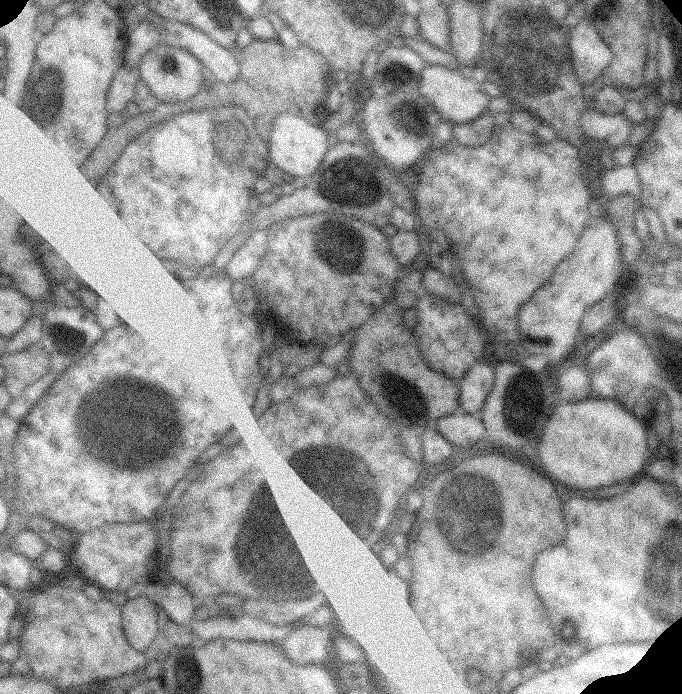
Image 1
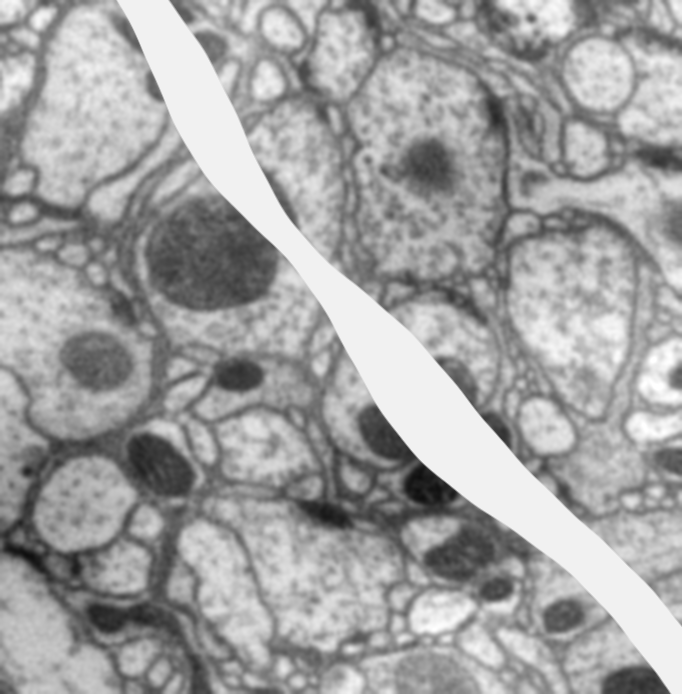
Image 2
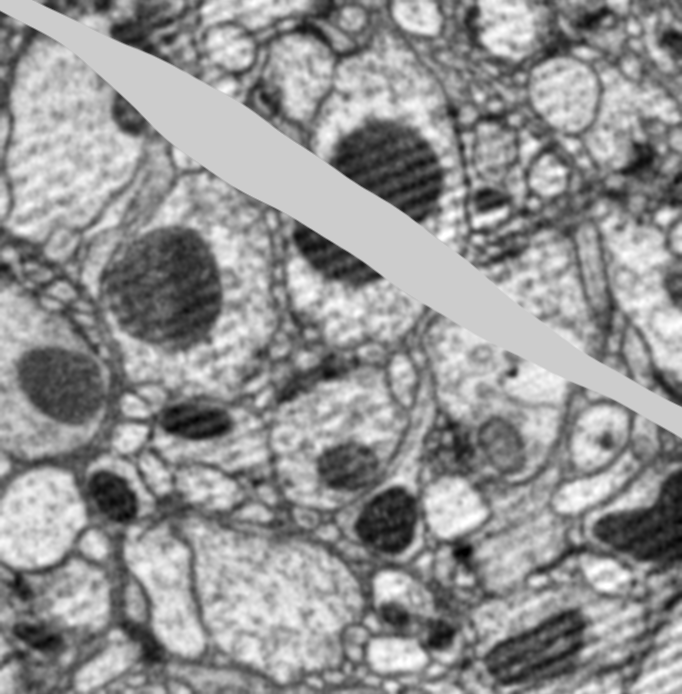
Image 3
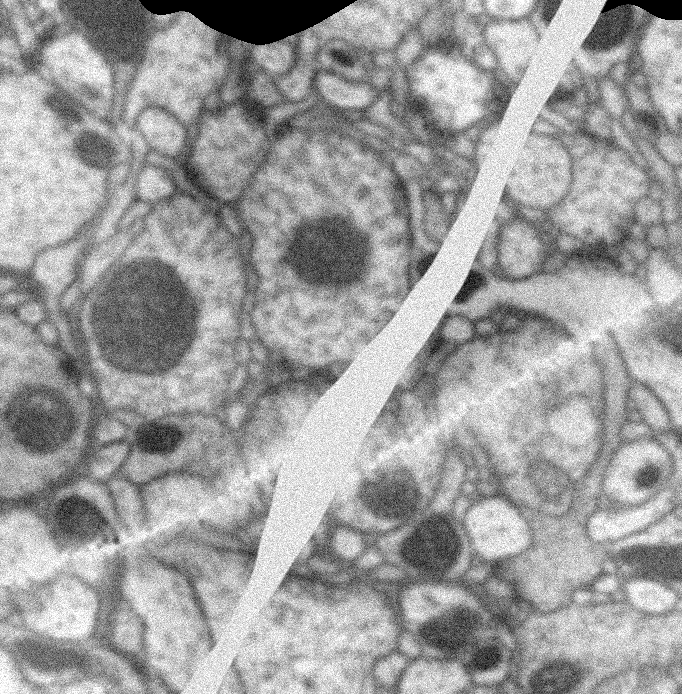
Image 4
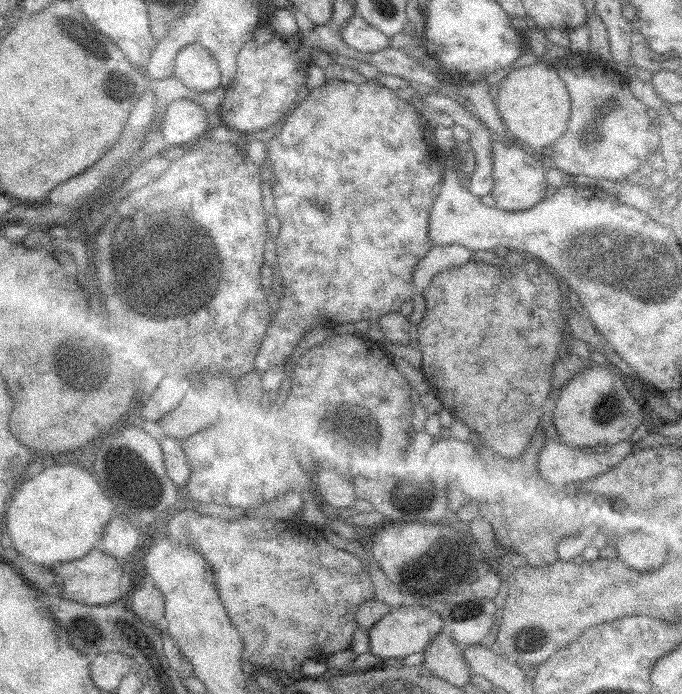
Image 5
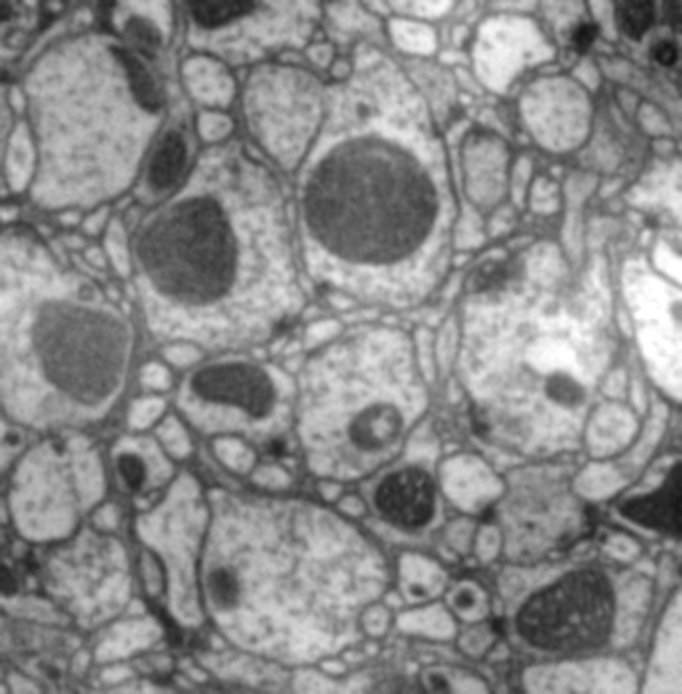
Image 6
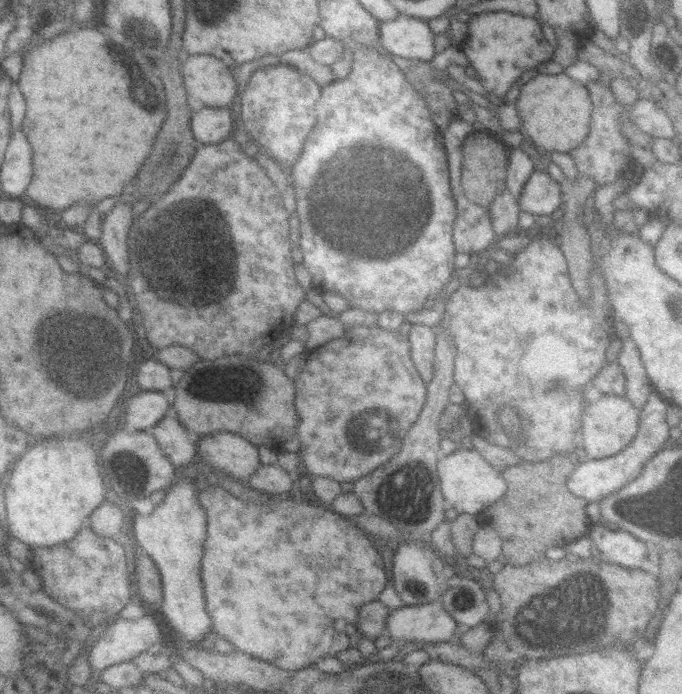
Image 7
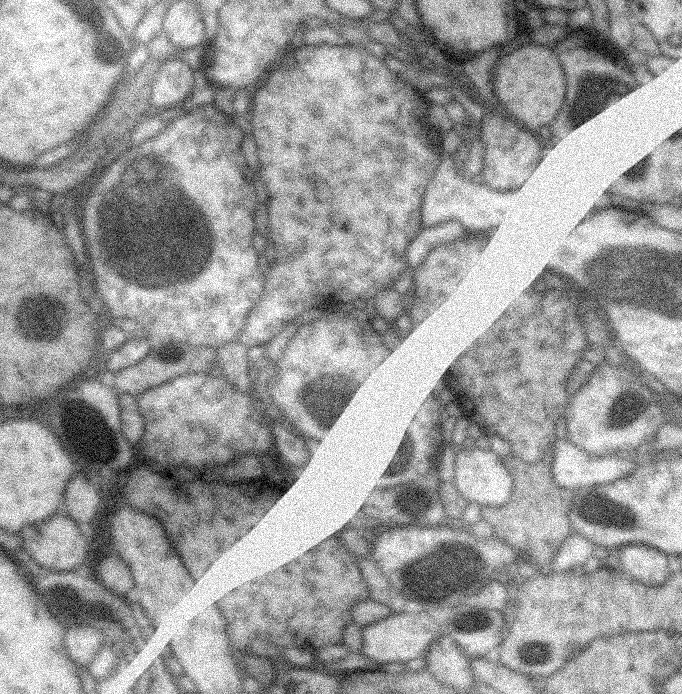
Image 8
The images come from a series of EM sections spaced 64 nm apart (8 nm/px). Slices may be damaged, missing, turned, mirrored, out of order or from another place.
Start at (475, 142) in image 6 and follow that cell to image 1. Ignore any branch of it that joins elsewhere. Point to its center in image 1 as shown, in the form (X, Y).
(30, 364)

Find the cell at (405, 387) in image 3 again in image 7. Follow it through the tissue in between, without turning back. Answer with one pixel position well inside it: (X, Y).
(424, 339)

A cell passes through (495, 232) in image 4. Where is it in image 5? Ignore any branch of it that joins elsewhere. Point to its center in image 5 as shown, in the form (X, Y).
(481, 185)

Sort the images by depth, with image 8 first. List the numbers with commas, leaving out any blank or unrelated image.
8, 5, 2, 4, 1, 3, 7, 6

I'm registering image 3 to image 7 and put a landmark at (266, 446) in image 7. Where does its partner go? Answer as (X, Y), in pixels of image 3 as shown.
(245, 481)

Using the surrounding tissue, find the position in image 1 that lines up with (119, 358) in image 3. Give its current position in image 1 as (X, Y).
(405, 488)

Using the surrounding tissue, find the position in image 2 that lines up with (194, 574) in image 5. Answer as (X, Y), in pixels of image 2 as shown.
(224, 558)

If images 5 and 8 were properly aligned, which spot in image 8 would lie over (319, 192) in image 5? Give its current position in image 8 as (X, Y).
(310, 161)

